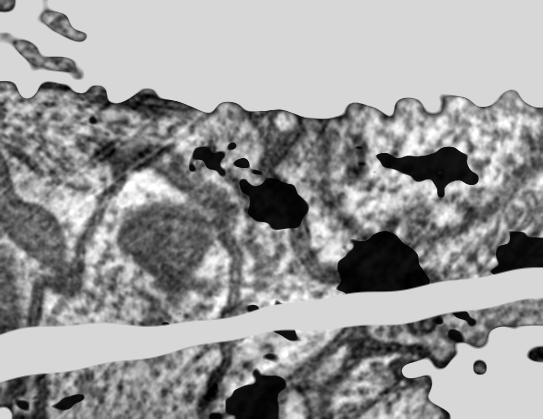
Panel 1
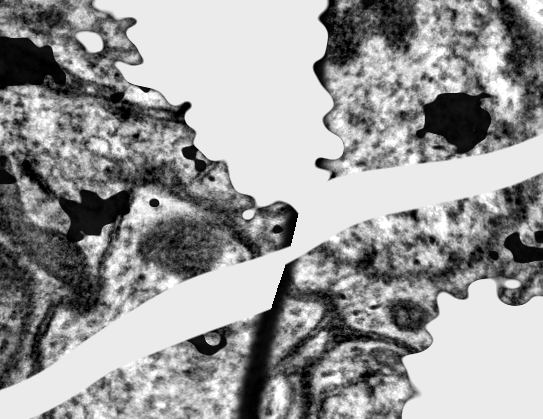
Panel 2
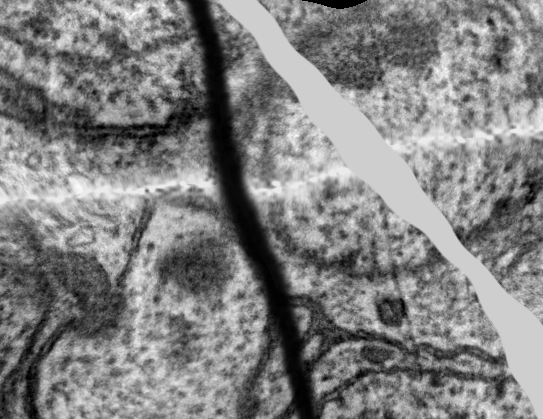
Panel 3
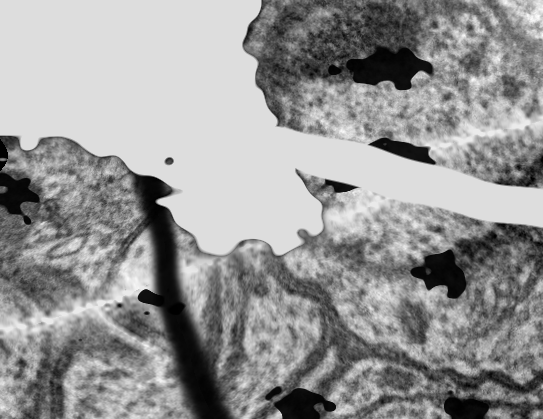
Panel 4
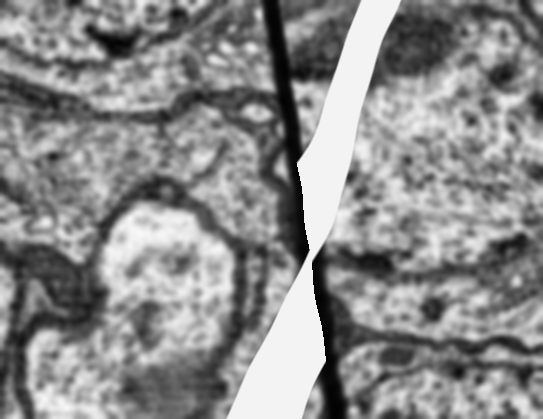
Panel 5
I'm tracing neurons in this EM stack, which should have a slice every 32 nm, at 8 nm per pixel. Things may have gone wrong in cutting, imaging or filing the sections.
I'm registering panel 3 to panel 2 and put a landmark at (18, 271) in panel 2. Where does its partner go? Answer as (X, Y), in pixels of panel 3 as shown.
(39, 288)

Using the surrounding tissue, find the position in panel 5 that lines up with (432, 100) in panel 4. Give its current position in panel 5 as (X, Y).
(455, 124)

